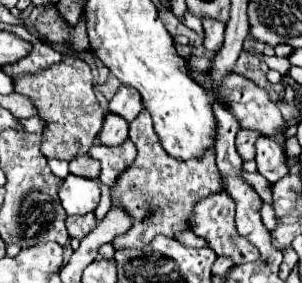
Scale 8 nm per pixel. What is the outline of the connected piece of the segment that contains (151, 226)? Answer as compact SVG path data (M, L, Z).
M142 110L142 114L130 124L130 140L136 146L138 156L132 162L132 166L124 170L124 174L120 174L112 190L112 202L120 204L128 214L132 214L134 226L130 228L130 232L118 236L112 242L116 250L118 248L142 248L156 234L164 234L172 238L180 230L188 230L194 204L200 198L206 198L222 190L214 152L208 150L202 160L176 162L160 146L158 136L152 128L152 118L146 110Z

